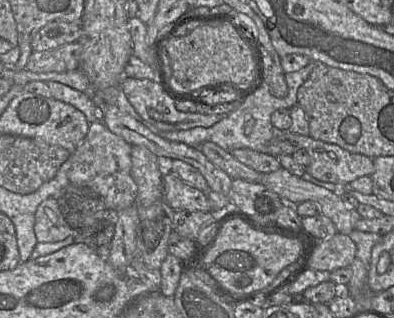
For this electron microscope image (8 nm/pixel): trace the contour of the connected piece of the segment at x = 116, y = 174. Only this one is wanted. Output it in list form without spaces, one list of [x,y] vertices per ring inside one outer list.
[[[103,121],[89,123],[86,137],[69,157],[67,176],[70,184],[87,187],[99,194],[111,213],[135,204],[137,185],[131,176],[131,148],[123,138],[110,132]]]

